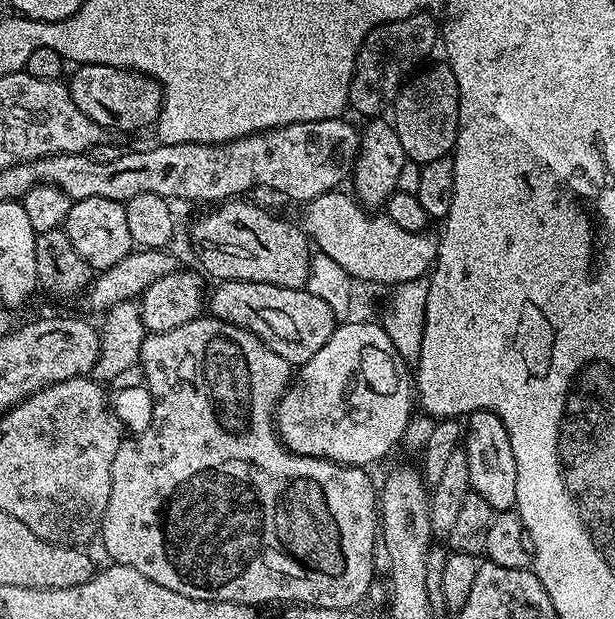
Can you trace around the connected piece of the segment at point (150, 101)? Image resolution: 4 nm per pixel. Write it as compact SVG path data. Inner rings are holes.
M81 65L75 70L72 81L67 82L74 103L78 103L78 111L94 123L98 123L106 131L121 129L128 133L131 129L144 129L155 126L160 118L160 108L164 102L164 90L154 78L146 73L138 73L135 69L119 69L113 65Z

